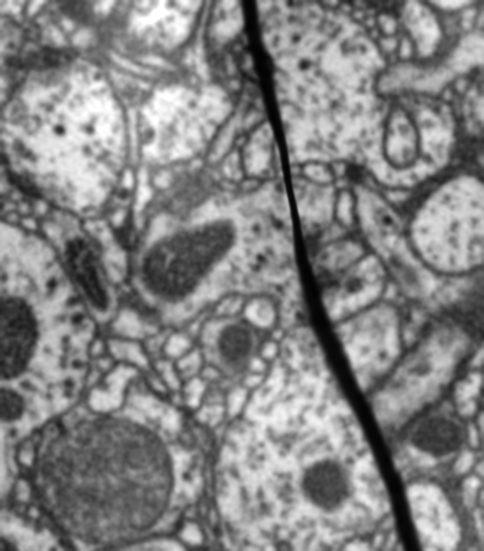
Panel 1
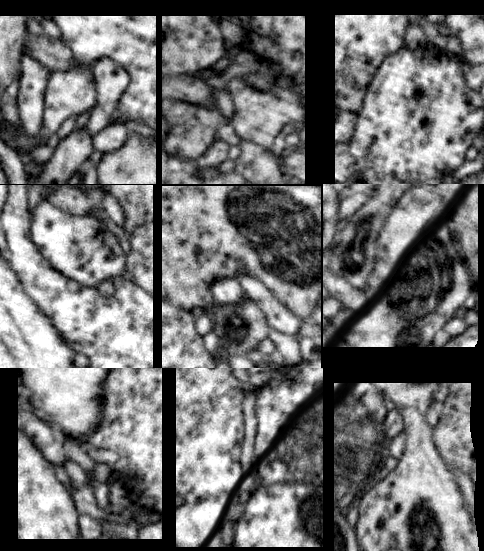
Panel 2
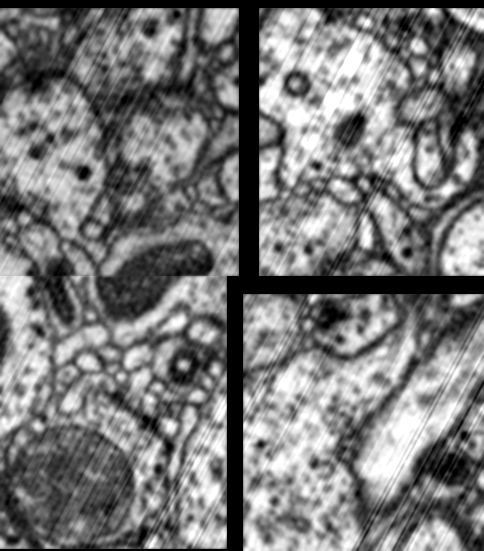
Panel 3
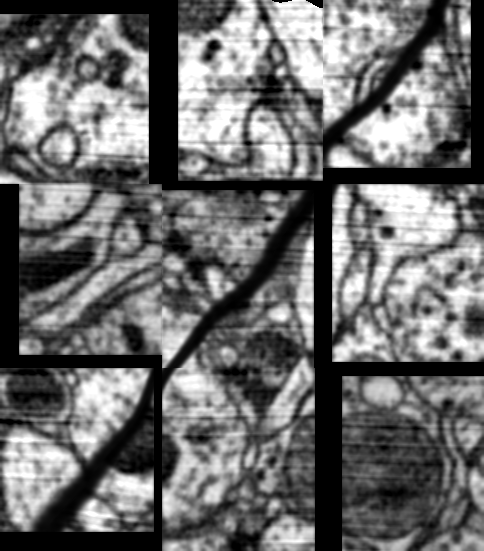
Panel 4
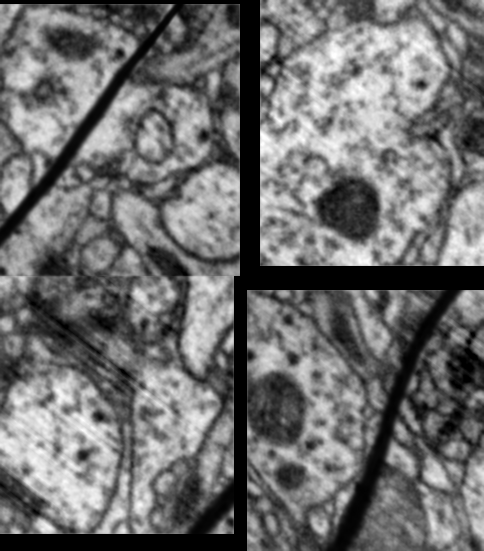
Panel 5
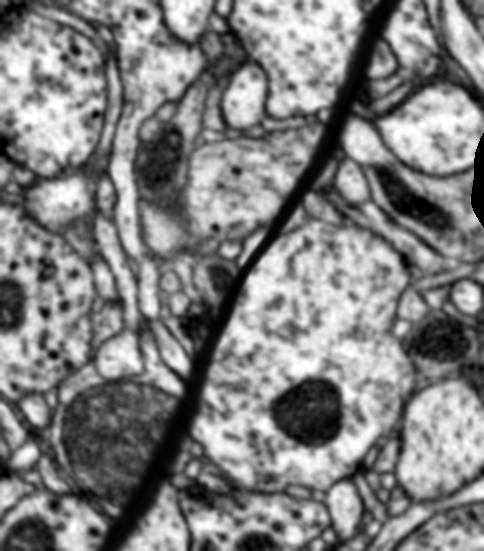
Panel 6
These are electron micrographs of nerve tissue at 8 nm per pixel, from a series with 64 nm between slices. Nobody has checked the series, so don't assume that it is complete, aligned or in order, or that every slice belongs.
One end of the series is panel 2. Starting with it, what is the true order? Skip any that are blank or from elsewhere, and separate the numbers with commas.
2, 3, 1, 5, 6, 4

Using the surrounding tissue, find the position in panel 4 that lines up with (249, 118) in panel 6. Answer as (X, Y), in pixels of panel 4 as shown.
(265, 167)

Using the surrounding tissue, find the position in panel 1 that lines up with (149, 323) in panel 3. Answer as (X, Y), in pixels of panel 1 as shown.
(195, 311)

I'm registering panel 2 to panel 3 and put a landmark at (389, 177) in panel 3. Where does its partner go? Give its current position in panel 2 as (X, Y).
(70, 121)

